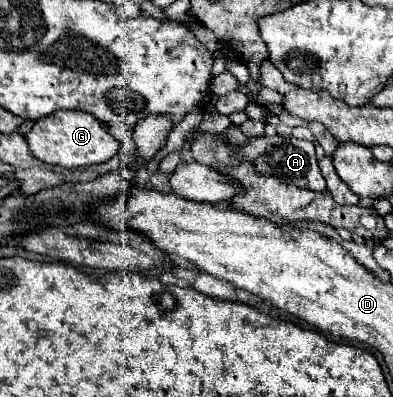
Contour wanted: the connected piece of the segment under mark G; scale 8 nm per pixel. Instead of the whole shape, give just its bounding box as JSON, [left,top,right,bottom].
[26,111,118,169]

